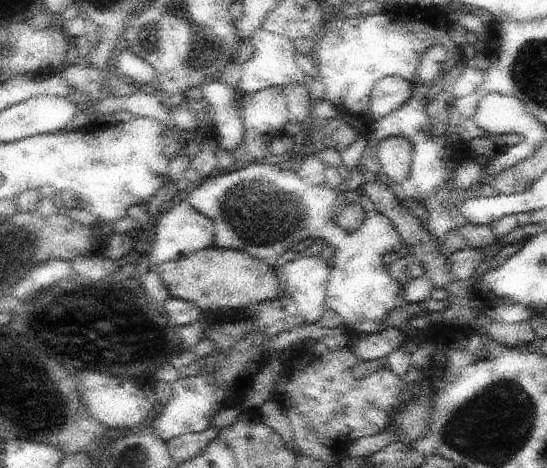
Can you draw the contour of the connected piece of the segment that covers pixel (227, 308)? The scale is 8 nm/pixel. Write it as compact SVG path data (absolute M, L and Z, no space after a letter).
M216 245L191 253L178 261L164 262L156 269L168 288L170 298L195 303L208 318L220 313L236 315L248 306L276 299L282 293L280 280L273 266L249 253Z

